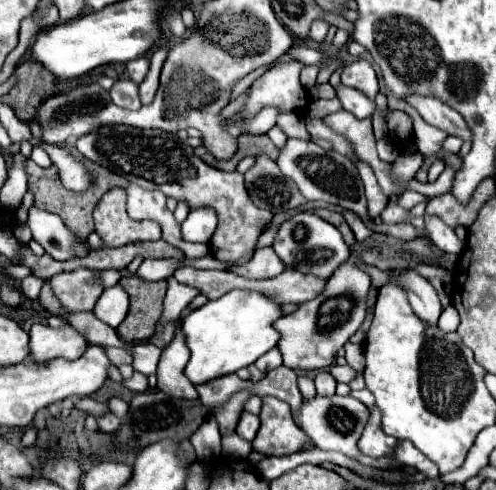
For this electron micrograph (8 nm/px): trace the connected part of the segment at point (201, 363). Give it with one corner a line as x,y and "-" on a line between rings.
234,289
216,301
208,301
182,319
182,333
190,349
190,361
184,367
184,375
192,385
204,385
204,381
212,381
252,365
278,343
280,335
272,327
278,317
280,305
262,293

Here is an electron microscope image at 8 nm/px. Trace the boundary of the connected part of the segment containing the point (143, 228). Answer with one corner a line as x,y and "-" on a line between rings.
110,189
102,195
94,209
96,233
106,247
120,247
132,241
160,239
160,227
154,221
134,221
126,213
126,197
122,189

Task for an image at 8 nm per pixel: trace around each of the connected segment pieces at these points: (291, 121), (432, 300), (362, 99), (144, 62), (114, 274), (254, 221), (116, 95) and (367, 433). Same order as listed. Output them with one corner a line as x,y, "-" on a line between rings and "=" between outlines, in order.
282,113
276,121
276,127
280,127
289,138
308,139
308,131
306,131
305,120
302,119
302,115
=
402,271
398,277
400,285
406,289
408,293
408,301
414,309
414,313
426,323
426,325
436,325
440,313
442,313
442,305
438,299
436,289
418,273
414,271
=
338,85
334,87
336,89
336,97
340,99
342,103
342,109
350,111
352,115
356,115
358,119
368,119
368,117
374,117
376,113
376,103
372,99
368,99
362,91
356,91
352,87
346,87
346,85
=
136,59
136,61
128,61
126,63
126,75
136,81
136,83
142,83
146,73
148,73
148,59
=
110,269
110,271
100,271
100,283
102,283
102,287
104,287
104,289
106,289
106,287
116,285
120,277
122,277
122,273
120,273
120,271
116,271
116,269
=
104,127
96,133
78,139
76,149
92,163
110,169
116,175
134,181
142,189
162,191
166,197
176,201
186,201
190,209
212,207
218,215
216,233
210,239
210,253
222,261
244,263
252,257
254,245
260,233
272,219
272,213
258,209
246,189
244,175
228,173
206,165
194,155
192,147
178,139
176,133
166,133
158,129
132,129
132,127
=
122,77
114,83
114,87
110,89
110,97
118,107
124,109
132,109
138,111
140,109
140,97
138,97
138,85
132,83
130,79
=
376,405
368,407
368,411
370,411
370,417
368,417
364,433
358,441
358,449
368,457
390,457
396,451
398,439
388,437
380,429
380,413
378,413

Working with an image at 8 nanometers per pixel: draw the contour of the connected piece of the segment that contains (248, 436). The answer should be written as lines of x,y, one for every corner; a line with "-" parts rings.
244,411
244,413
240,415
240,421
238,421
238,425
236,425
236,433
238,433
240,437
244,437
246,441
252,441
252,439
256,437
258,425
260,425
260,421
258,421
258,415

